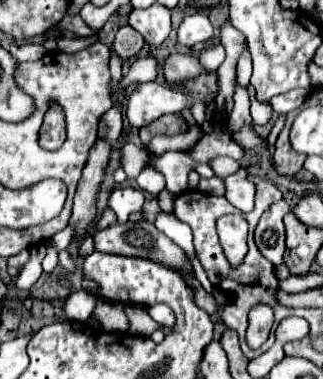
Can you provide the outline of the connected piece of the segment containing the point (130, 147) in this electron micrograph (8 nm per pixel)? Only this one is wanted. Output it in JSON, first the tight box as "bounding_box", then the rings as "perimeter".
{"bounding_box":[121,142,147,179],"perimeter":[[[127,142],[121,150],[122,168],[128,178],[135,179],[146,165],[147,153],[132,142]]]}

